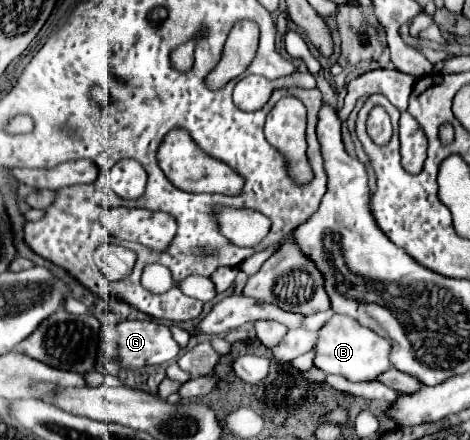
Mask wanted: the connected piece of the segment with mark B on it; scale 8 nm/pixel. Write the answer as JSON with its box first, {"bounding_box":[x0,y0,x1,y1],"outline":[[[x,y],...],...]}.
{"bounding_box":[313,314,389,380],"outline":[[[335,314],[321,330],[319,338],[315,342],[315,358],[313,364],[315,368],[323,370],[325,374],[341,374],[349,380],[375,380],[383,370],[389,370],[389,342],[387,338],[381,338],[373,330],[361,326],[353,318],[339,316]]]}

